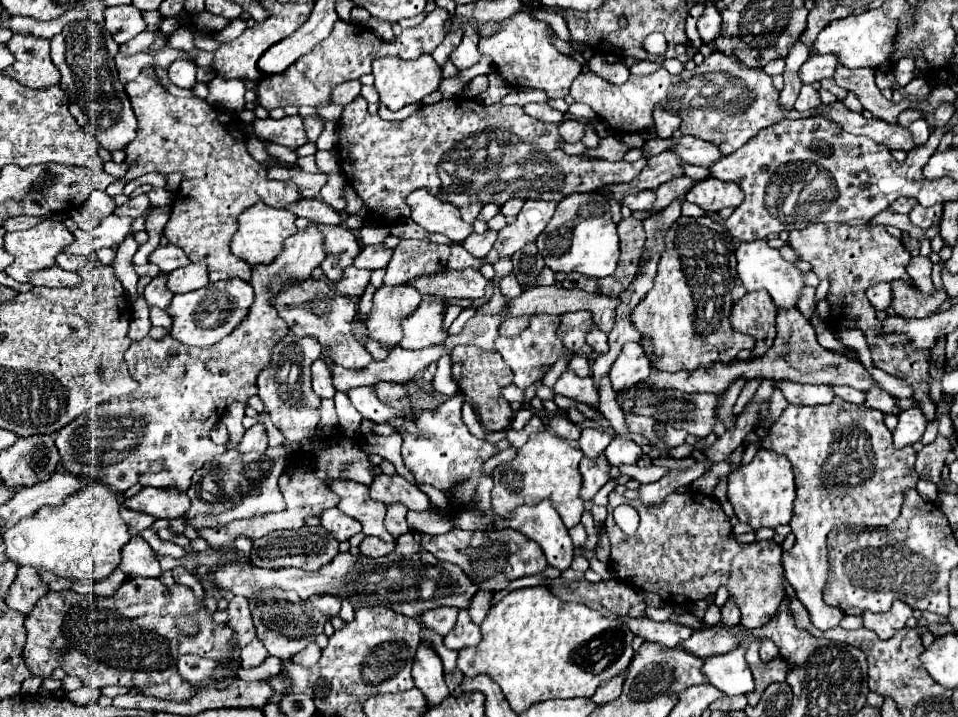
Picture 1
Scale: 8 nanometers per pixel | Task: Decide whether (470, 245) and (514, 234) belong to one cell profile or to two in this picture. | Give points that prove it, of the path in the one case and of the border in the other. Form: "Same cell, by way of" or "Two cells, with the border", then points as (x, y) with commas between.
Two cells, with the border (482, 258), (486, 257), (486, 255), (489, 255), (489, 252), (493, 250), (494, 245), (497, 243), (499, 232)

